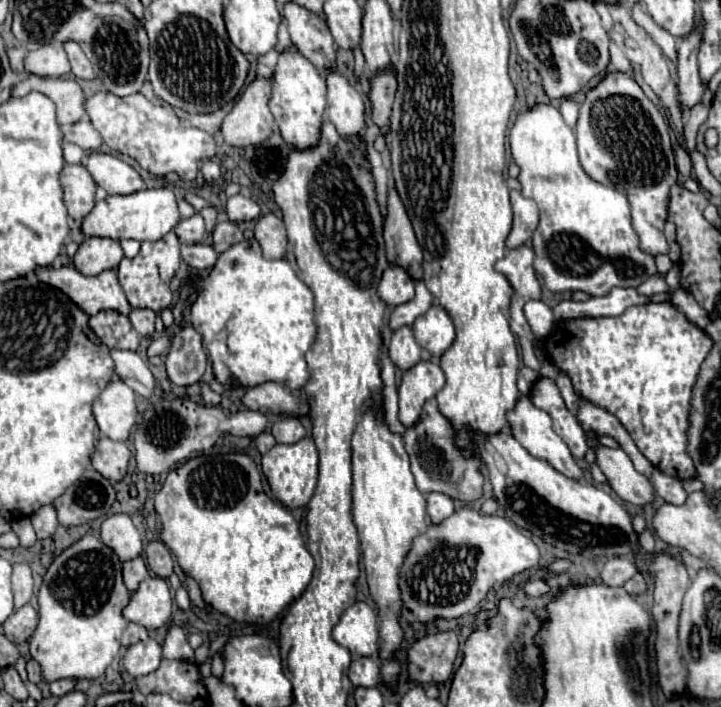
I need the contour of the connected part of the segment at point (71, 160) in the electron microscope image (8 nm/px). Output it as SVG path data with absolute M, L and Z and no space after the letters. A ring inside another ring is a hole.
M62 142L62 148L64 148L64 160L68 164L82 164L84 162L84 156L86 152L82 148L78 148L76 144L70 144L70 142Z

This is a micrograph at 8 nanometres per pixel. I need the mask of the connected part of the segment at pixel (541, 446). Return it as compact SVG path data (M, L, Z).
M522 394L522 396L516 400L516 406L506 412L506 418L508 418L508 424L510 424L512 436L514 436L532 456L538 456L538 458L542 458L542 460L550 460L550 464L554 464L554 468L558 468L558 472L562 472L564 476L570 476L570 478L574 478L574 480L582 478L582 470L580 470L578 462L572 458L568 446L564 444L564 440L552 430L552 420L550 420L550 416L548 416L544 410L536 408L536 406L528 400L528 396Z

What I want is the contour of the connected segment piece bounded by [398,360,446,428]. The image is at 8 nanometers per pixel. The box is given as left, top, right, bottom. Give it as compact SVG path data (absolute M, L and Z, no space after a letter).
M418 362L414 368L402 374L398 396L400 396L400 422L408 428L414 426L420 418L422 406L426 400L434 398L436 392L444 386L444 372L434 362Z

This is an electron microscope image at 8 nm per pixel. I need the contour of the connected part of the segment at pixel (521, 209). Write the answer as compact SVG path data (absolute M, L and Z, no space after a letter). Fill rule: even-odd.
M518 190L510 192L510 202L514 210L514 226L506 240L508 248L518 248L528 242L538 226L538 206L534 200L524 198Z

